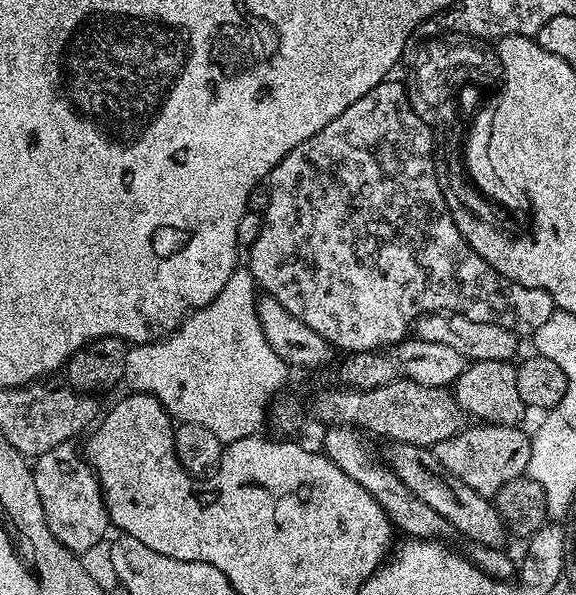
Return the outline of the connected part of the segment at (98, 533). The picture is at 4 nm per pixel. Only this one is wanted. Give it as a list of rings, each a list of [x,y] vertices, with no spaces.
[[[65,443],[53,447],[44,455],[35,458],[33,483],[44,507],[46,522],[52,535],[76,555],[86,555],[93,545],[98,545],[111,528],[110,514],[106,511],[106,498],[85,460],[73,449],[73,444]]]

